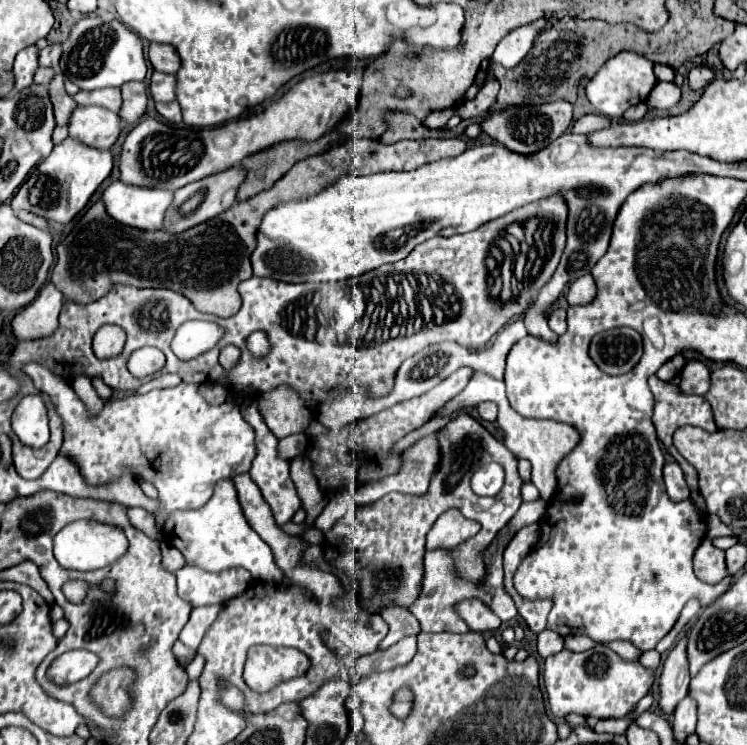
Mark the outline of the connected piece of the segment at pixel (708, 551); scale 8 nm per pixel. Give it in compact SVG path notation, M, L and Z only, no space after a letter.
M704 538L694 552L694 574L706 584L716 584L724 580L724 576L728 576L724 550L712 546L710 538Z

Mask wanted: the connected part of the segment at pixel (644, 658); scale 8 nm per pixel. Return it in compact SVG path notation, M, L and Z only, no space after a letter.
M646 650L646 652L640 654L638 662L640 662L642 666L646 666L646 668L658 668L658 664L660 664L660 654L658 654L656 650Z

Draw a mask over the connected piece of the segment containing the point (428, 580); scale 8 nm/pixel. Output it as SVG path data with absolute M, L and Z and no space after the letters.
M436 548L426 552L426 568L424 568L424 580L420 596L416 598L410 612L420 620L422 632L454 632L454 634L466 634L470 632L470 626L464 622L464 618L458 614L456 606L462 600L478 598L480 600L480 580L472 582L458 576L456 562L450 548Z

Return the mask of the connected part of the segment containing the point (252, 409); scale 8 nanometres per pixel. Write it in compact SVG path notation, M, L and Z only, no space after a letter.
M244 400L242 406L240 406L240 412L244 416L244 420L254 428L256 432L256 446L258 446L258 456L252 464L252 470L250 470L250 478L254 480L254 484L260 488L264 500L270 504L272 508L272 514L274 514L274 520L276 524L286 524L292 520L292 516L298 512L300 508L300 498L296 494L296 488L294 488L294 482L290 478L290 462L286 460L280 460L278 454L276 454L276 446L278 446L278 440L276 436L268 430L268 426L264 424L260 412L258 412L258 404L256 400Z

